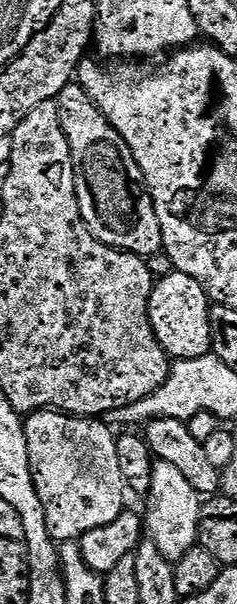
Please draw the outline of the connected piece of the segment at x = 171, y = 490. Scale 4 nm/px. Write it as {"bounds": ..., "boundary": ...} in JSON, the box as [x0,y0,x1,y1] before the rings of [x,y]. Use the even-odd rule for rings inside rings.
{"bounds":[143,461,202,565],"boundary":[[[157,461],[153,464],[149,493],[144,496],[143,503],[145,503],[144,534],[155,544],[168,563],[176,565],[192,547],[198,546],[202,496],[198,495],[191,481],[187,481],[187,477],[179,473],[179,469]]]}

